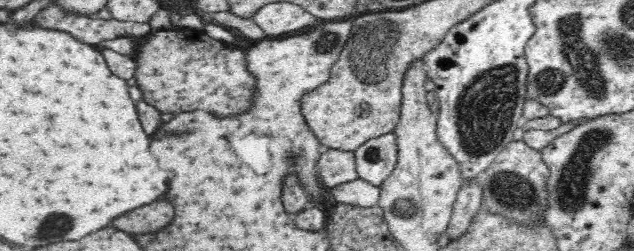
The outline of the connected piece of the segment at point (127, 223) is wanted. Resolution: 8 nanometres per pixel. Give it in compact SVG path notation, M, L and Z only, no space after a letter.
M156 200L154 204L142 206L134 212L126 212L114 220L114 228L126 232L128 235L146 235L146 232L156 232L168 226L174 218L174 208L168 200Z

